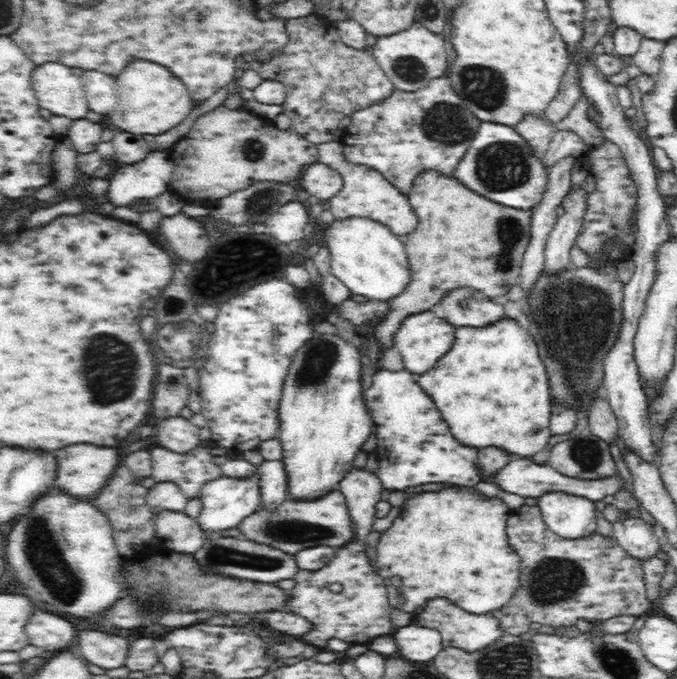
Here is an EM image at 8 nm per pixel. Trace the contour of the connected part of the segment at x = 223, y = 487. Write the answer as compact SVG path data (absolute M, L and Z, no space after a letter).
M256 466L255 471L247 477L227 477L209 480L201 488L200 498L203 500L203 509L198 515L198 524L201 530L213 530L215 536L224 528L238 528L242 519L251 515L261 504L260 470Z

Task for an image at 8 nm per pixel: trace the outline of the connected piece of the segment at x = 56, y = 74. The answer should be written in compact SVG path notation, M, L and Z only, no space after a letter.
M60 63L40 64L33 70L32 83L40 108L72 120L86 116L89 104L76 69Z

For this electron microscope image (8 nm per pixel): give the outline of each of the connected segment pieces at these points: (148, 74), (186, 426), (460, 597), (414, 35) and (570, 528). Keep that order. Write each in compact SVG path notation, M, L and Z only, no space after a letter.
M134 60L124 66L116 76L118 99L112 113L108 113L112 126L130 134L160 134L174 128L194 108L194 100L182 80L175 78L162 64L150 60Z
M168 416L158 422L158 442L174 452L186 452L204 441L198 435L199 427L182 416Z
M444 483L444 486L439 490L423 491L414 494L414 496L408 495L400 506L400 509L401 511L392 521L392 525L379 536L377 544L378 559L376 560L376 570L378 570L379 575L382 576L385 581L387 597L393 608L402 608L404 612L409 612L412 615L421 614L421 608L426 600L435 596L442 596L452 601L455 606L471 612L471 614L482 615L496 611L497 608L504 606L512 598L514 591L520 586L521 562L519 556L516 555L515 551L510 547L510 543L507 542L506 524L512 511L508 505L502 501L499 494L487 496L478 493L475 487Z
M414 21L405 31L377 38L375 44L368 46L367 50L386 73L393 87L401 91L414 92L424 88L430 80L442 77L448 66L446 44L440 34L428 30L418 21Z
M546 491L534 498L545 523L564 539L594 534L596 506L593 500L564 491Z

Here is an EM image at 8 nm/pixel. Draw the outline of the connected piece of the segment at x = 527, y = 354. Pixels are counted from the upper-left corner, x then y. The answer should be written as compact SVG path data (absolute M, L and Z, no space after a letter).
M505 316L502 320L484 327L456 327L453 347L437 360L437 363L418 378L426 394L436 402L440 415L454 432L454 436L470 446L500 446L507 454L522 454L536 459L538 452L546 446L552 436L550 418L552 403L549 376L539 357L539 351L532 336L514 318Z

